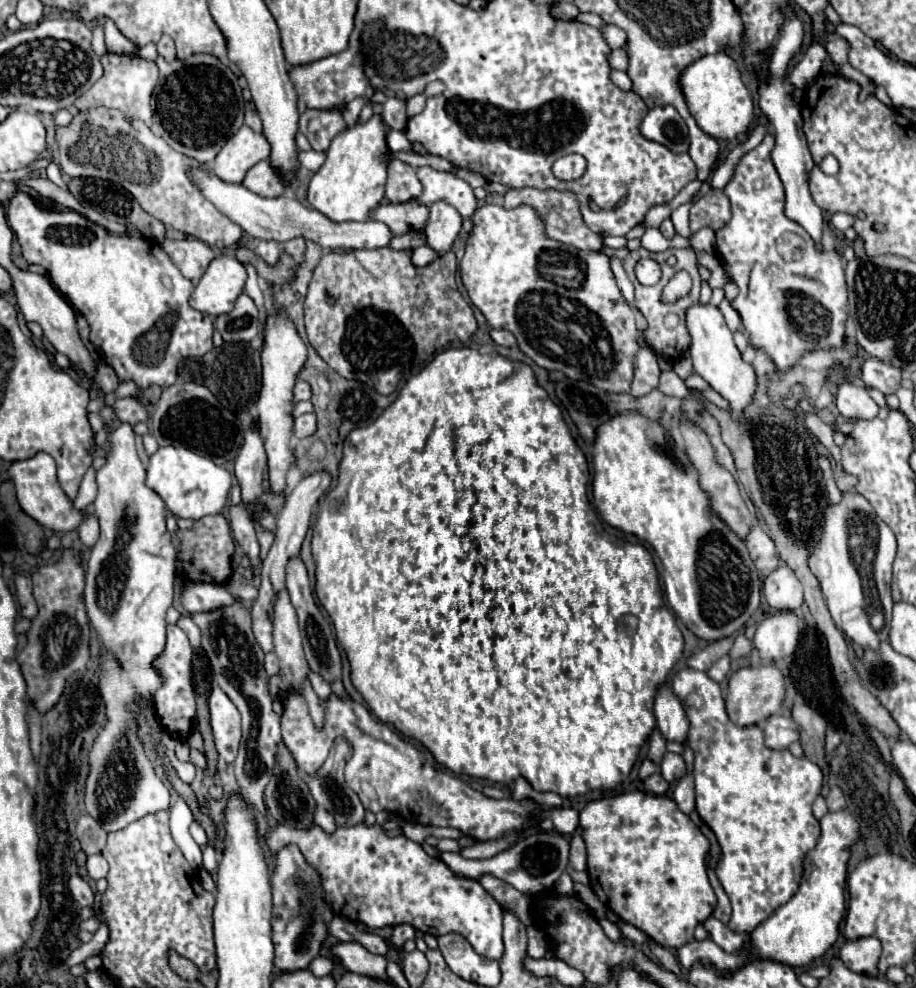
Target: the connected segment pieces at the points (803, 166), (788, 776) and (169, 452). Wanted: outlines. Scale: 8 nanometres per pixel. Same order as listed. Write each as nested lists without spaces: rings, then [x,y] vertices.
[[[787,12],[787,20],[781,28],[781,34],[779,38],[775,40],[773,44],[773,50],[771,50],[771,56],[769,56],[769,62],[767,62],[767,70],[765,70],[765,76],[761,78],[761,86],[759,86],[759,106],[763,110],[763,114],[767,116],[767,120],[773,124],[775,128],[775,148],[771,152],[771,158],[773,158],[773,164],[779,172],[779,178],[785,186],[785,214],[795,220],[797,224],[801,224],[807,234],[813,238],[817,250],[823,248],[821,244],[821,236],[823,236],[823,212],[821,208],[813,202],[813,196],[809,192],[809,172],[813,170],[815,162],[811,158],[811,152],[807,148],[807,140],[803,136],[803,120],[801,120],[801,112],[799,112],[799,106],[793,106],[793,100],[791,100],[791,92],[793,92],[793,84],[785,80],[785,72],[787,72],[787,66],[791,62],[791,58],[799,52],[801,48],[801,40],[803,40],[803,28],[801,28],[801,22],[791,14]]]
[[[693,668],[677,672],[673,678],[673,692],[681,702],[685,702],[691,692],[697,692],[703,698],[701,708],[685,708],[685,714],[689,718],[687,746],[695,754],[693,778],[697,812],[701,820],[715,832],[721,846],[721,860],[717,862],[715,872],[733,906],[729,928],[753,932],[767,916],[771,916],[777,906],[785,904],[799,890],[805,872],[805,854],[817,846],[821,836],[819,820],[813,816],[811,806],[819,796],[823,774],[821,768],[807,758],[795,758],[789,750],[767,748],[763,744],[763,730],[759,726],[733,724],[725,712],[719,684],[707,678],[705,672],[697,672]]]
[[[175,446],[159,448],[151,456],[147,466],[147,486],[153,488],[163,498],[165,506],[177,518],[199,520],[209,514],[219,514],[227,502],[231,482],[233,478],[223,466],[217,466],[213,460],[203,458],[187,448]]]

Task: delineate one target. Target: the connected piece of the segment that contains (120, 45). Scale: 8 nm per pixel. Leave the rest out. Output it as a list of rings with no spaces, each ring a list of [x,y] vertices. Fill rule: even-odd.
[[[101,18],[101,24],[105,28],[105,46],[109,52],[129,54],[129,56],[135,56],[139,52],[139,46],[133,44],[129,38],[125,38],[111,18]]]

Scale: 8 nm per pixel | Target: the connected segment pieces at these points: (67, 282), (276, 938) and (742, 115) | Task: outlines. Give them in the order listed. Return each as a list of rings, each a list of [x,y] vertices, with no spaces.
[[[17,190],[7,208],[7,220],[15,232],[23,258],[29,264],[39,264],[47,270],[51,284],[71,302],[91,326],[91,342],[103,354],[105,362],[117,372],[119,380],[133,380],[139,388],[157,384],[171,386],[177,380],[177,364],[183,358],[199,358],[213,350],[213,320],[209,314],[193,310],[189,296],[193,284],[183,278],[179,268],[169,260],[159,244],[145,238],[113,236],[103,226],[89,222],[79,212],[45,210],[35,200]]]
[[[285,846],[277,854],[277,868],[273,874],[273,944],[275,944],[275,970],[297,972],[305,970],[319,954],[327,938],[327,924],[331,922],[331,906],[323,900],[323,888],[317,872],[305,862],[297,846]]]
[[[725,52],[707,54],[707,56],[701,56],[699,60],[691,62],[681,72],[679,86],[687,100],[691,116],[697,120],[697,126],[705,134],[709,134],[713,138],[731,140],[737,134],[743,134],[749,130],[751,120],[753,120],[753,102],[751,102],[749,90],[745,88],[745,84],[741,80],[737,62],[731,56],[727,56]]]

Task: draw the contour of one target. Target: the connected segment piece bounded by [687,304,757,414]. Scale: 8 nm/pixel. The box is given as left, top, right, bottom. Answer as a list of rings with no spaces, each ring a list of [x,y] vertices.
[[[697,304],[687,310],[687,328],[693,338],[693,344],[689,348],[693,372],[697,372],[713,390],[717,390],[729,402],[733,414],[743,414],[743,410],[753,404],[757,392],[757,374],[753,366],[741,358],[741,352],[733,344],[733,332],[727,328],[723,314],[711,304]]]

